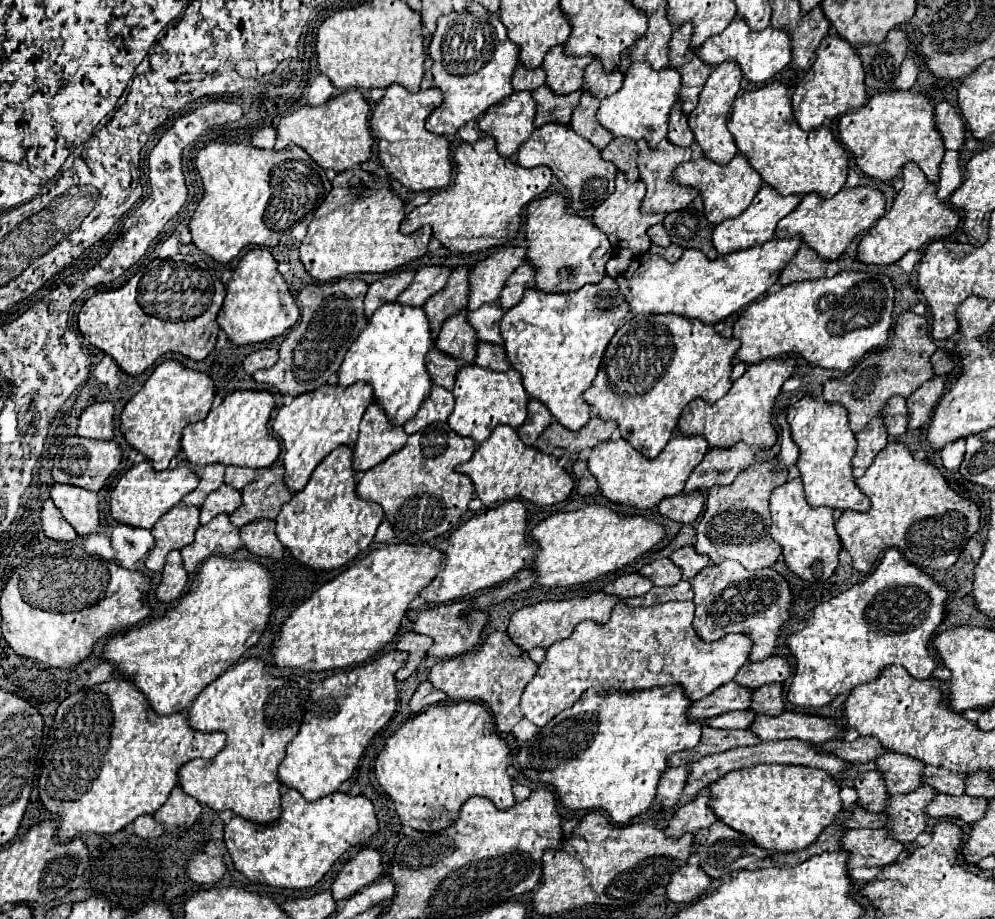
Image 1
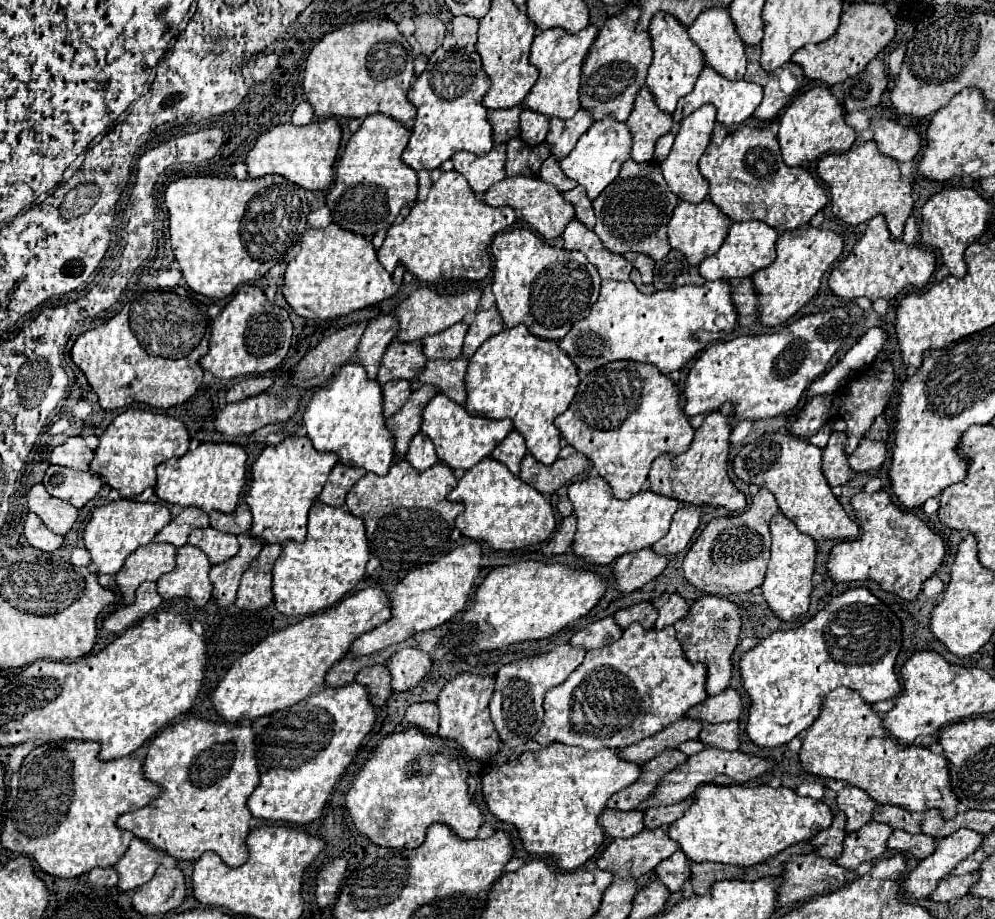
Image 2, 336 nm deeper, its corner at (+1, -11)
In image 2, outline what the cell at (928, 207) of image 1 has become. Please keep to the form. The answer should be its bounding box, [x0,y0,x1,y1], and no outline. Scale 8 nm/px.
[829,215,935,301]

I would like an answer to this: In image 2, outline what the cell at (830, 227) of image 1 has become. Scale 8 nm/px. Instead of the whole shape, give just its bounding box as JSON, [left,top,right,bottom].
[753,225,845,327]

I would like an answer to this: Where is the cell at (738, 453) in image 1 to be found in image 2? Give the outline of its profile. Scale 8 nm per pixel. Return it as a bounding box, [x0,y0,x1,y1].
[653,503,705,555]

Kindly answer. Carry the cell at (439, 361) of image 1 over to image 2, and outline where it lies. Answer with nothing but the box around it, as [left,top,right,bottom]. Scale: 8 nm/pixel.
[383,379,411,415]

